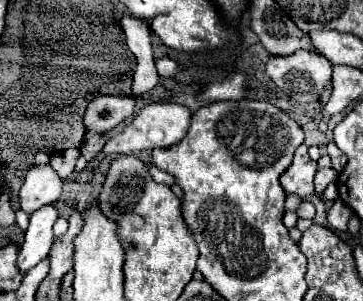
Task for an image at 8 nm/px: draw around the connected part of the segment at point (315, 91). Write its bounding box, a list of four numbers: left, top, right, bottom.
[267,49,333,103]

